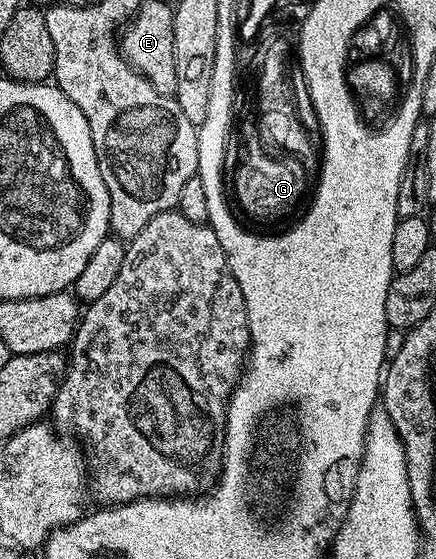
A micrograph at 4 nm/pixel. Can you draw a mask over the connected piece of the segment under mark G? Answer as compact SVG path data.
M259 132L240 141L236 162L224 170L226 196L234 206L236 222L246 231L261 235L286 233L308 213L314 196L314 173L307 164L287 155L267 153Z

